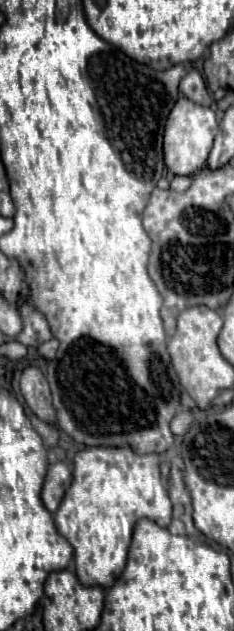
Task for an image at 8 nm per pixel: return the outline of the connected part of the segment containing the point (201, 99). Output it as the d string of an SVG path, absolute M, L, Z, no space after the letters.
M190 70L182 80L180 80L180 92L190 98L192 102L198 102L200 106L210 106L210 94L206 90L206 84L200 76L198 70Z

